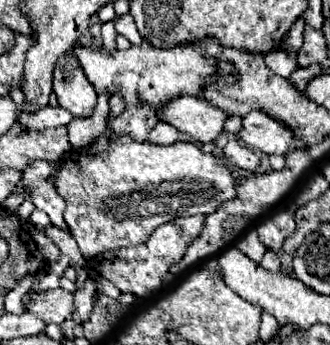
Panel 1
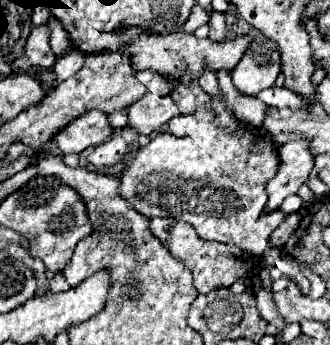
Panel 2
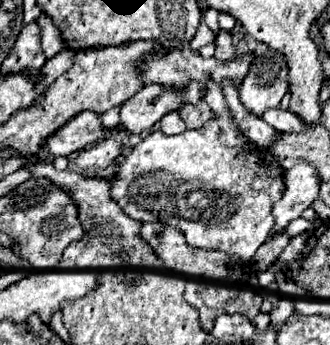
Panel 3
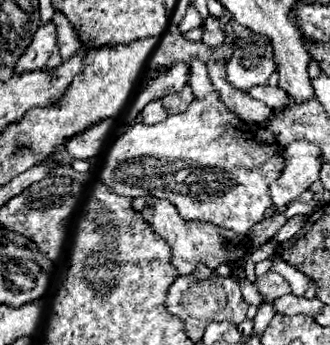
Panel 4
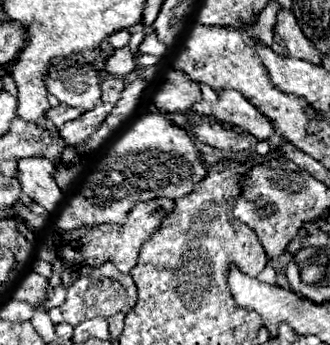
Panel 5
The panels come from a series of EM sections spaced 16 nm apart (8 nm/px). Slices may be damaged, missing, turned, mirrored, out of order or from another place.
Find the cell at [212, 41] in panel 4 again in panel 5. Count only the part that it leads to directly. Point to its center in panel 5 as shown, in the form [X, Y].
[120, 64]

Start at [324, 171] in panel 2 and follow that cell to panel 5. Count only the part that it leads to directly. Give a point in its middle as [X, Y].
[0, 191]

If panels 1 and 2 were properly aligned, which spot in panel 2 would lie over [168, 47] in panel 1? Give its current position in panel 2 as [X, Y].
[159, 33]

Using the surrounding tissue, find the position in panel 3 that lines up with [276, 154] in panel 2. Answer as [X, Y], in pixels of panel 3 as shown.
[281, 179]

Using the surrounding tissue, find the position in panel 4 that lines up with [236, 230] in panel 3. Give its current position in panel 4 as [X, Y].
[228, 205]

